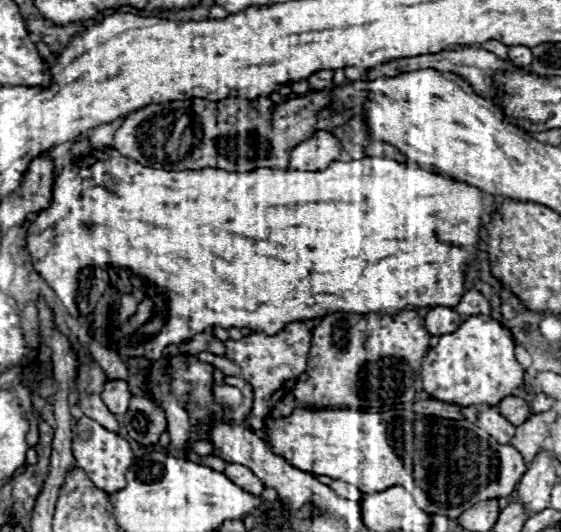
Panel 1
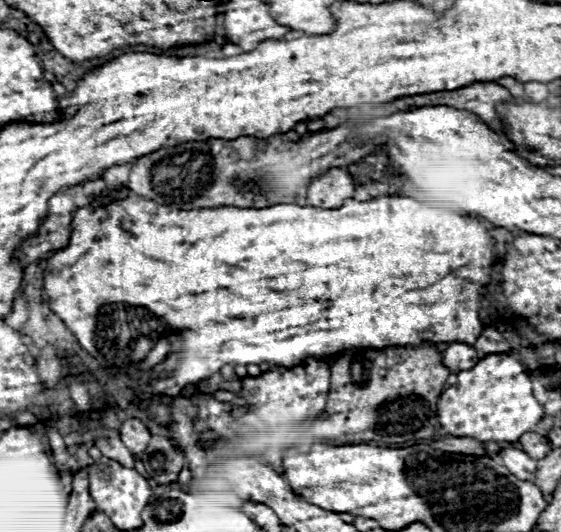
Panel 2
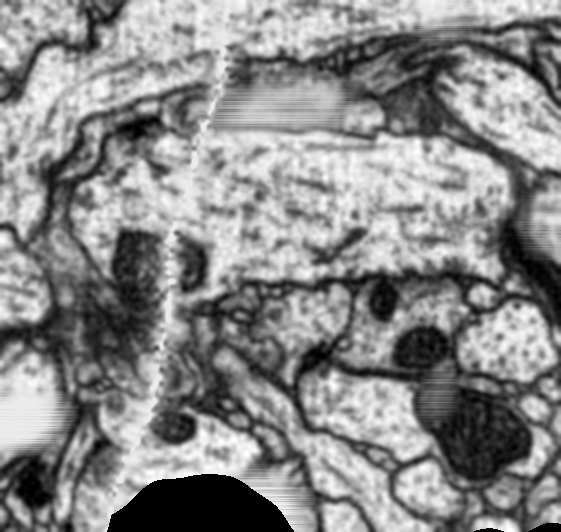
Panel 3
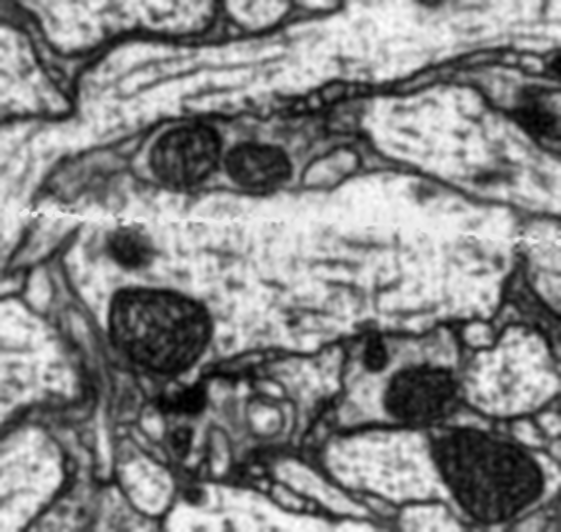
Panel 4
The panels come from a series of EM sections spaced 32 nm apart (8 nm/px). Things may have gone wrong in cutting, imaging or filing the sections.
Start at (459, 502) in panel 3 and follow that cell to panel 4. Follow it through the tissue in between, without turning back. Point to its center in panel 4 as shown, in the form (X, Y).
(434, 521)

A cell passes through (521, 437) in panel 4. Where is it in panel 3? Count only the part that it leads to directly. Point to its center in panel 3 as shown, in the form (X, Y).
(533, 406)

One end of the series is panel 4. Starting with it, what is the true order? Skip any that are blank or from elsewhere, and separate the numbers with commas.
4, 1, 2, 3

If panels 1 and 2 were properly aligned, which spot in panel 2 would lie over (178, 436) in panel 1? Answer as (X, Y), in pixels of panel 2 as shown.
(198, 475)

